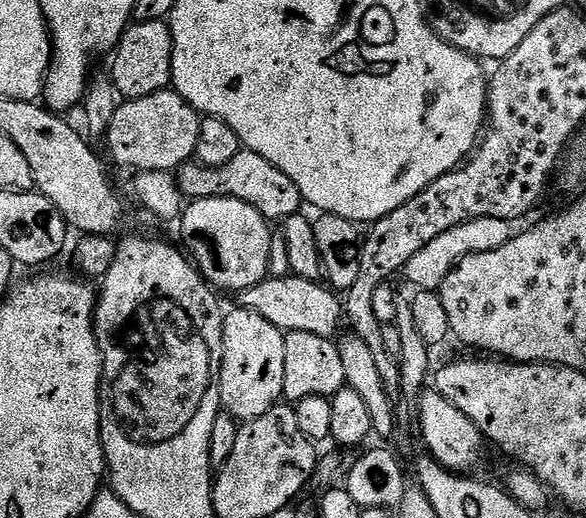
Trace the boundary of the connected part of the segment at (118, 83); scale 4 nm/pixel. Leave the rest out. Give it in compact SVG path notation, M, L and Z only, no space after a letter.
M134 22L127 26L112 51L114 63L110 66L108 77L117 93L123 99L152 96L171 85L172 36L169 25L161 22Z

